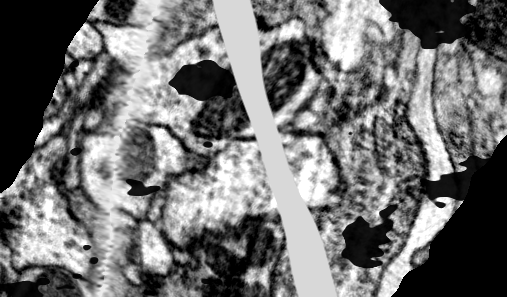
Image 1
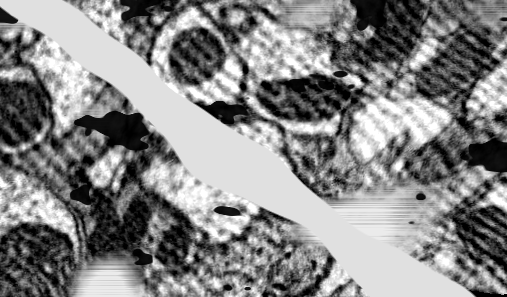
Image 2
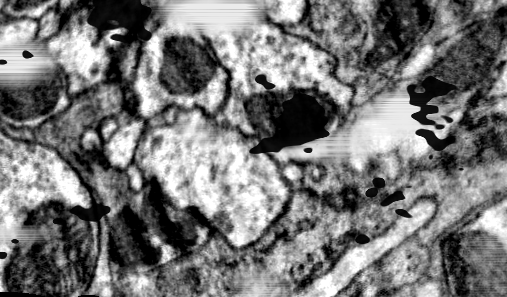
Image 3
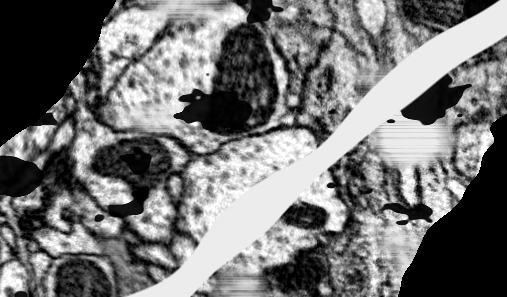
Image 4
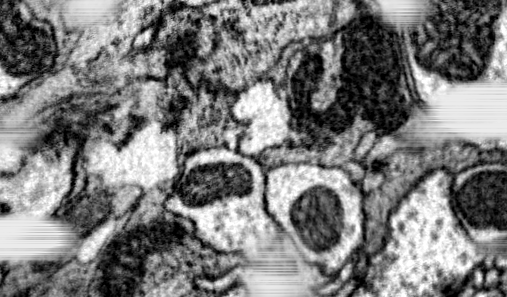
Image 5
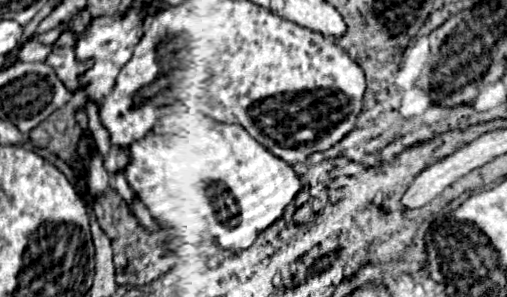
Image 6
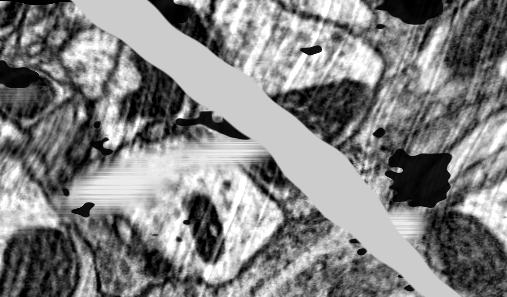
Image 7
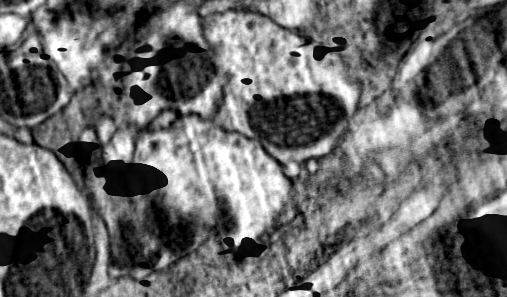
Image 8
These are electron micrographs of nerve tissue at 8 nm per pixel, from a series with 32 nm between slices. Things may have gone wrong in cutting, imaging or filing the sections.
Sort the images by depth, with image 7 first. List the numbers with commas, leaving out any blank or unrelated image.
7, 6, 4, 8, 3, 1, 2, 5

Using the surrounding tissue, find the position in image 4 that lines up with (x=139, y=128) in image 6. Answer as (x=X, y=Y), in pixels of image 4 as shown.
(x=167, y=213)

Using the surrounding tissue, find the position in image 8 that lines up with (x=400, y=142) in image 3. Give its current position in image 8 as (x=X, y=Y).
(x=399, y=143)

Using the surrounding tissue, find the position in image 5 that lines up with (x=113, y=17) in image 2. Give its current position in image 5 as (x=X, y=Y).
(x=411, y=261)

